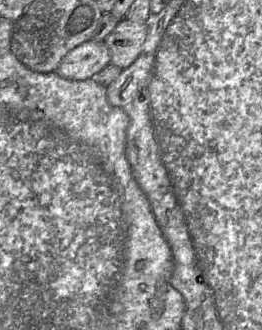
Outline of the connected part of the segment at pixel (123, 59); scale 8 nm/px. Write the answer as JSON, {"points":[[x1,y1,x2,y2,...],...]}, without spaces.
{"points":[[126,18,120,20,105,38,111,55,111,64,128,68,140,55,148,33,148,24,133,22]]}

